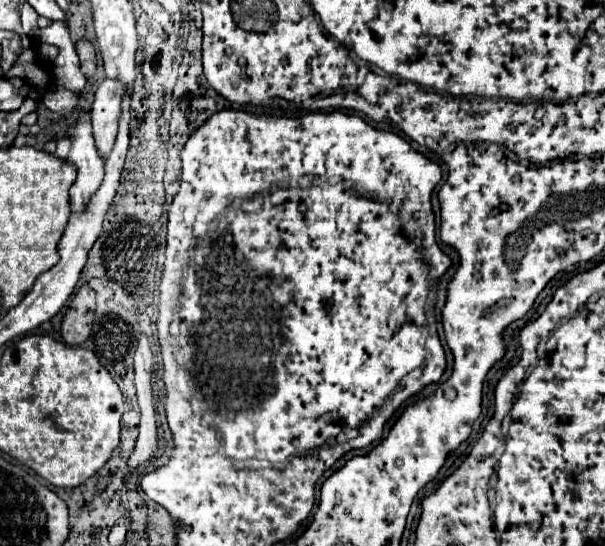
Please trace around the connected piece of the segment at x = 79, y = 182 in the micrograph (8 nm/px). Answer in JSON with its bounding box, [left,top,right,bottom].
[68,113,104,213]

